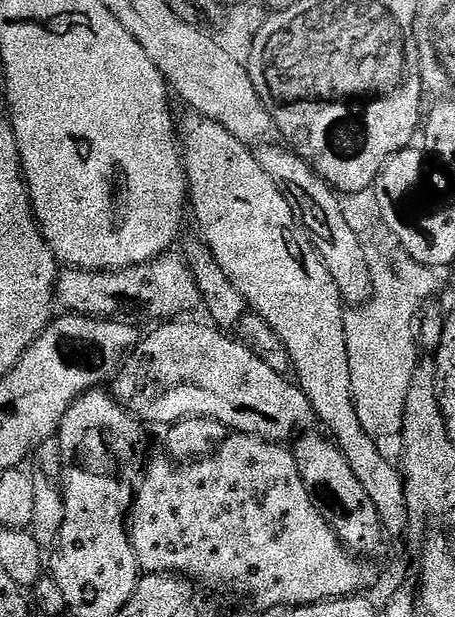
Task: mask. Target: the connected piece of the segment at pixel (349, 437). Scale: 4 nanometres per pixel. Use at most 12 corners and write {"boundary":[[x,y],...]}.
{"boundary":[[187,113],[188,202],[315,419],[410,529],[356,416],[342,294],[254,150]]}

